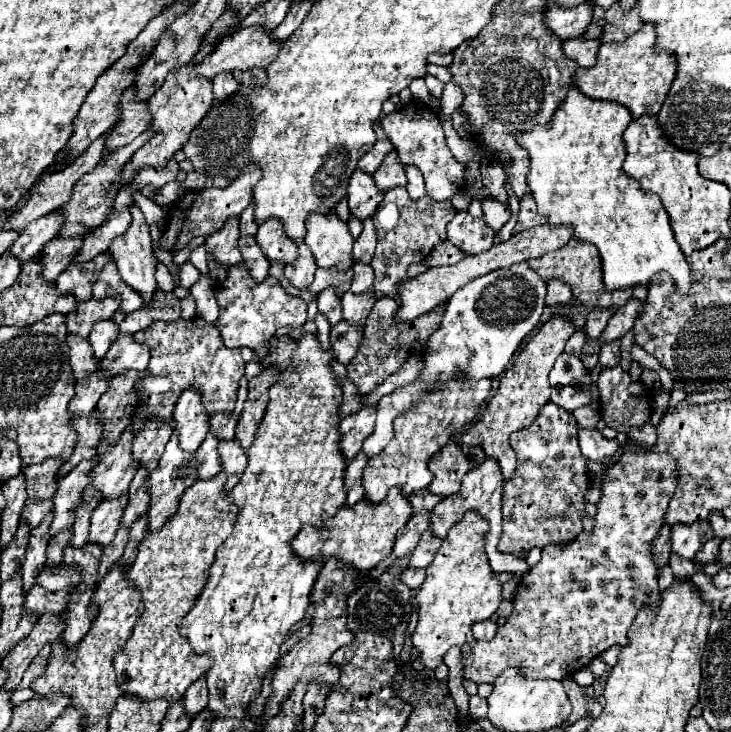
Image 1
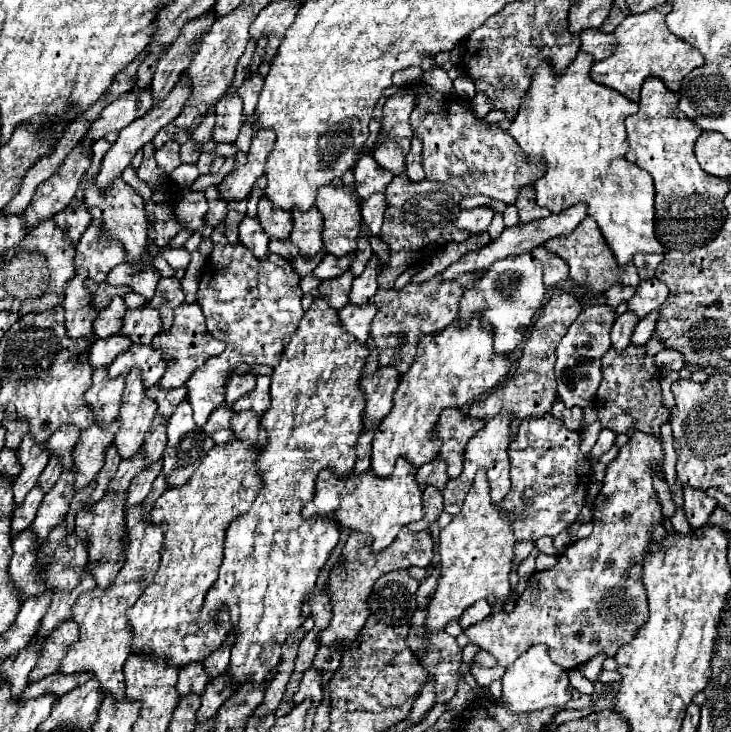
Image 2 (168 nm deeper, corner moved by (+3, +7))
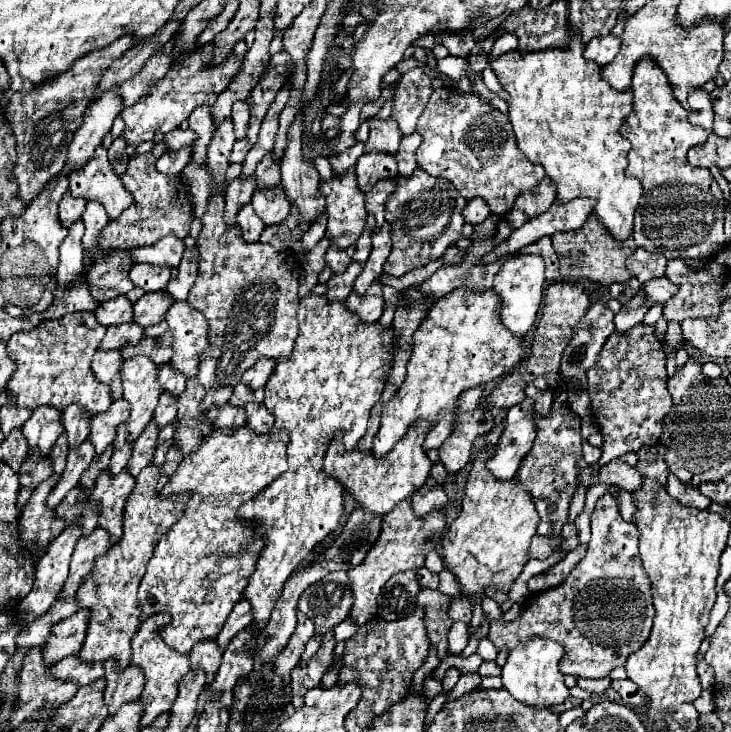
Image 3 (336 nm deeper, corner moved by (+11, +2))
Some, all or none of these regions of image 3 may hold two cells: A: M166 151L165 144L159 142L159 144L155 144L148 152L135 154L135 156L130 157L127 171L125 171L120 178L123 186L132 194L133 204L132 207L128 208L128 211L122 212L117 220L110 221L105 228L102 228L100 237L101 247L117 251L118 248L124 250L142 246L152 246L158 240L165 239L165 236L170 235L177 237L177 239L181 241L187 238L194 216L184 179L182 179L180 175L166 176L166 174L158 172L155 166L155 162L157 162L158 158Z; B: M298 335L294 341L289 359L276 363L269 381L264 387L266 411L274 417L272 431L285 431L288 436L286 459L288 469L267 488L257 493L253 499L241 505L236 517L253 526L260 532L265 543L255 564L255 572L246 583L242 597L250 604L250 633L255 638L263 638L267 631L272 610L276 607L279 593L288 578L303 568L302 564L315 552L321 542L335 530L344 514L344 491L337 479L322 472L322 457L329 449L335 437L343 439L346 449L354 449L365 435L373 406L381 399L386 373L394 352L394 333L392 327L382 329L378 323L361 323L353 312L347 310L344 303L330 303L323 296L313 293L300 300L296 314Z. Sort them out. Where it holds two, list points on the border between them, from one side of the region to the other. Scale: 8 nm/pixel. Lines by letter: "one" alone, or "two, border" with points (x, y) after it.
A: one
B: one

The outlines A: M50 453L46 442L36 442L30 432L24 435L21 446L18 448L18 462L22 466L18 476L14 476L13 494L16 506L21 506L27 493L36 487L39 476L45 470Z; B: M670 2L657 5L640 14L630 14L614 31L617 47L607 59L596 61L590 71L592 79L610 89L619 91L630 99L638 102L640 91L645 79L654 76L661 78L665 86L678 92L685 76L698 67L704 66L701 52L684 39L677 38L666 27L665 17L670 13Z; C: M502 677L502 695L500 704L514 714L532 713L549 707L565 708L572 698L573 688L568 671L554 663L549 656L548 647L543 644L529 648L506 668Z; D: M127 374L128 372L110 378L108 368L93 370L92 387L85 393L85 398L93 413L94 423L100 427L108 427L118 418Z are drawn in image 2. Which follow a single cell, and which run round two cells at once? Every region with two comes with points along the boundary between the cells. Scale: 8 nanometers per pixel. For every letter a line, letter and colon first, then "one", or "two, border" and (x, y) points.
A: one
B: one
C: one
D: one

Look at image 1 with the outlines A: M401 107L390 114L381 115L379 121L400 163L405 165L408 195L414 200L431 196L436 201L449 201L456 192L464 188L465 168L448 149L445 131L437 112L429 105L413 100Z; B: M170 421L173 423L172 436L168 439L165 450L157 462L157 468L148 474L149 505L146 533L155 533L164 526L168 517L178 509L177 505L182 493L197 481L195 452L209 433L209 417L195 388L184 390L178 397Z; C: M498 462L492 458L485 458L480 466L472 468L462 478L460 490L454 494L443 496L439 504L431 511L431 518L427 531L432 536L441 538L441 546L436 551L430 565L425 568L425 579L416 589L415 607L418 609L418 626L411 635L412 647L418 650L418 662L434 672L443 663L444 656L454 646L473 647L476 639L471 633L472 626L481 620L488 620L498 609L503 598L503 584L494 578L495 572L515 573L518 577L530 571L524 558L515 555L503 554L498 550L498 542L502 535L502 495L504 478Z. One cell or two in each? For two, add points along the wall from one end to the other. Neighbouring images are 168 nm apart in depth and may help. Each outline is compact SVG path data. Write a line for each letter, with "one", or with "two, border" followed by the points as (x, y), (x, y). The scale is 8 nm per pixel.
A: two, border (405, 165), (412, 164), (417, 167), (421, 173), (427, 195)
B: two, border (173, 433), (176, 434), (178, 445), (184, 451), (194, 454)
C: two, border (443, 539), (449, 528), (468, 510), (476, 511), (488, 525), (483, 545), (493, 572)

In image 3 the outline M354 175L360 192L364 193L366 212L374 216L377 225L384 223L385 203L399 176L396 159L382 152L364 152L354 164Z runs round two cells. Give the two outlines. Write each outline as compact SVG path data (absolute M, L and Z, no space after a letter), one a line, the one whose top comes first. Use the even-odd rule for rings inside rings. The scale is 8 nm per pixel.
M364 152L354 164L354 175L360 192L366 193L376 182L393 180L399 176L397 161L382 152Z
M396 179L393 180L380 180L376 182L375 186L364 193L365 209L368 215L374 216L374 220L377 225L386 221L385 215L385 203L394 192Z

